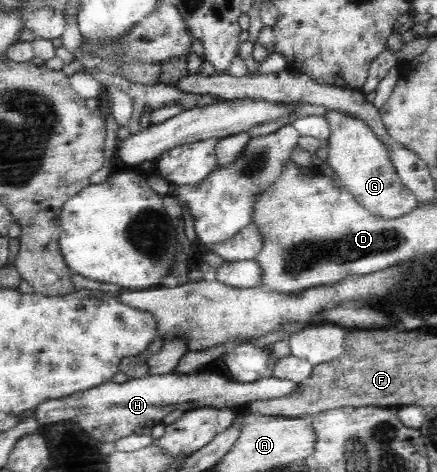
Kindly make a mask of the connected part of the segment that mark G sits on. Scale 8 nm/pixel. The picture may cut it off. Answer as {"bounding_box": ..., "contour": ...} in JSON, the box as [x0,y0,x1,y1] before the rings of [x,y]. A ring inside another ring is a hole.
{"bounding_box":[327,111,418,218],"contour":[[[327,111],[331,136],[328,138],[328,165],[334,169],[336,178],[347,186],[348,192],[370,213],[380,218],[400,218],[418,206],[416,197],[403,184],[391,160],[386,143],[360,118],[335,111]]]}

